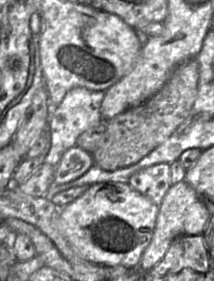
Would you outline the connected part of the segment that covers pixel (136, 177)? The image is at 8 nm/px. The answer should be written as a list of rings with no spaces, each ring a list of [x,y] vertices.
[[[159,163],[134,173],[128,184],[159,206],[172,186],[170,172],[170,164]]]

